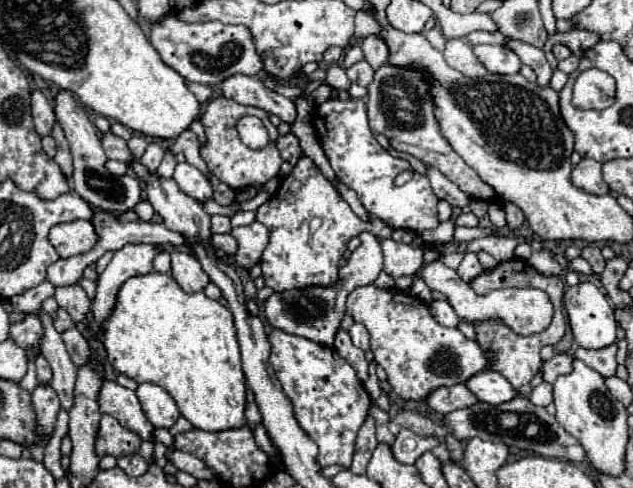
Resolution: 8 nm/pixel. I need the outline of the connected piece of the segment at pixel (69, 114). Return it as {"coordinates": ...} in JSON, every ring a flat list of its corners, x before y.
{"coordinates":[[67,90,59,92,59,96,55,98,55,114,57,114,57,120,59,120,65,136,67,136,71,156,73,156,73,190,83,200,87,200,93,208,99,208,99,210,105,210,105,212,121,214,125,210,131,210,135,204,139,204,141,186,139,186,137,178,129,176,129,174,113,176,105,170,105,162,109,158,103,152,101,138,97,136,97,128,91,124,85,110,73,100,71,92,67,92]]}

